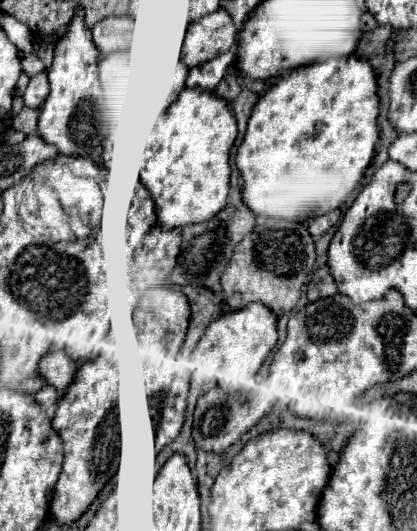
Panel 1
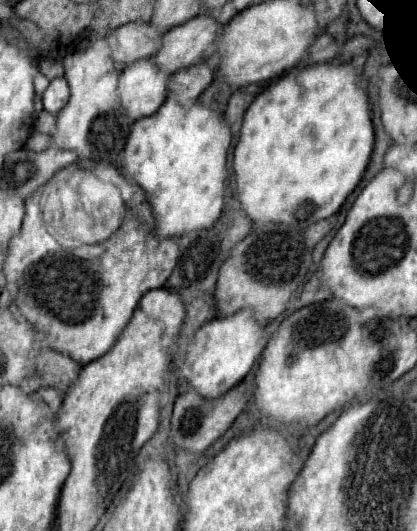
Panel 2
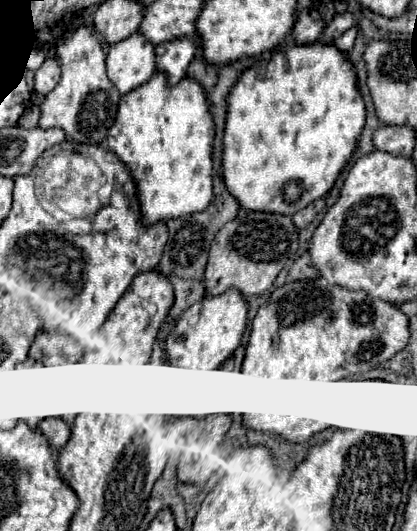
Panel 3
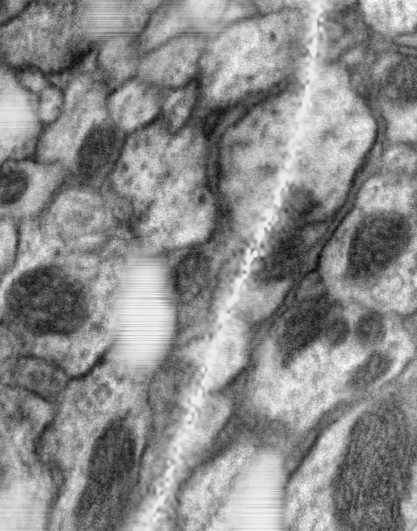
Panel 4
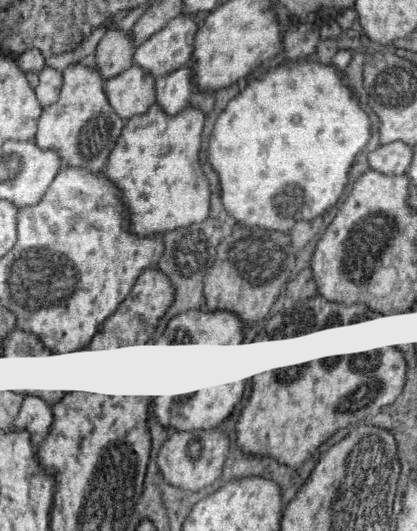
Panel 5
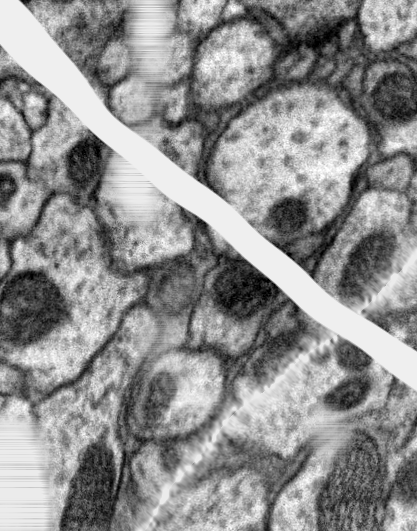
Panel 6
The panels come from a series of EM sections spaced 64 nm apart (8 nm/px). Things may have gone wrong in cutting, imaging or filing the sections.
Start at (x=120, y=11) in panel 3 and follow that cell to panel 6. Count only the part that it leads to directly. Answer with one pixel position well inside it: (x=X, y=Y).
(x=115, y=60)

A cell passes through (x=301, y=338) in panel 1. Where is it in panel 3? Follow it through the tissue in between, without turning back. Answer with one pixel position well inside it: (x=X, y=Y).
(x=313, y=332)

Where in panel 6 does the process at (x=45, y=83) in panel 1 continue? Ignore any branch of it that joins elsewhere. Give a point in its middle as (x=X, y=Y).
(x=35, y=103)

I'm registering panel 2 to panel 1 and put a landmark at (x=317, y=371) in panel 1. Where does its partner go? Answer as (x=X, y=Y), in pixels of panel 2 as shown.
(x=309, y=373)

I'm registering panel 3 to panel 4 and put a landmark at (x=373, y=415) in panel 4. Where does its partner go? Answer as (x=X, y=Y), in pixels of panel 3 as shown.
(x=364, y=447)

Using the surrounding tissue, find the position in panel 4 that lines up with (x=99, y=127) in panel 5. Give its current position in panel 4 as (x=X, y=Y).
(x=97, y=146)

